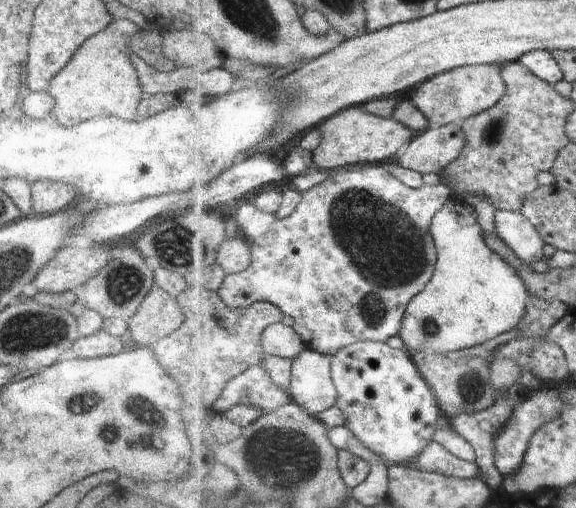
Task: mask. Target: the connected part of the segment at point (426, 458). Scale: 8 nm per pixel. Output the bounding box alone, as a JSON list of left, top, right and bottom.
[409,441,481,479]

